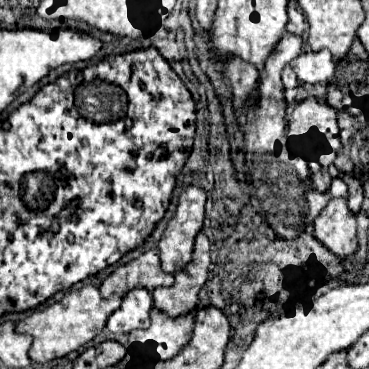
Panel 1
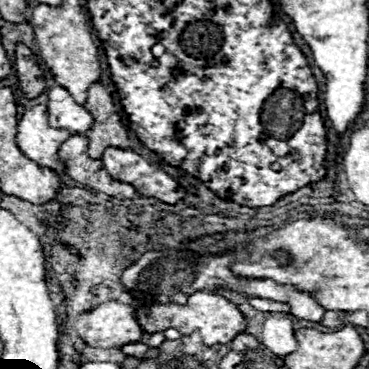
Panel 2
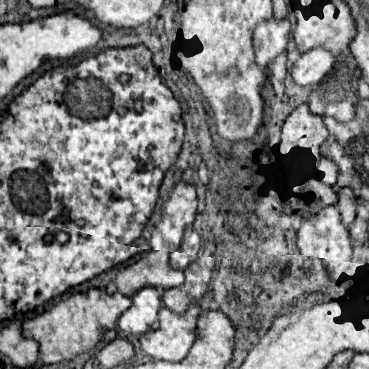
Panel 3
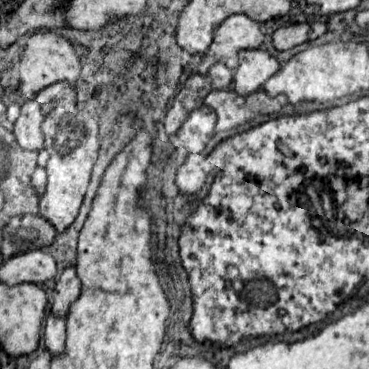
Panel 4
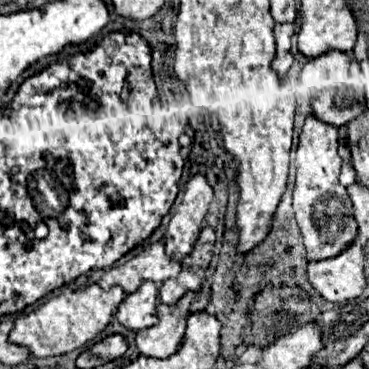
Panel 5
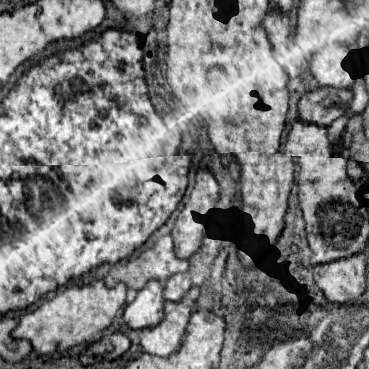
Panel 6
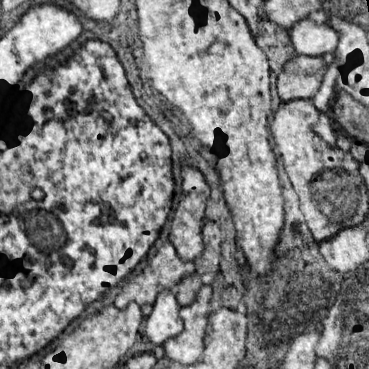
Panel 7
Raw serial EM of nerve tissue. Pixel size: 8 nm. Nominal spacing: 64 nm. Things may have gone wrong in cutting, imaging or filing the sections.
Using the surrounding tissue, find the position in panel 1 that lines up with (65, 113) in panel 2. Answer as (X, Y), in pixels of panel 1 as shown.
(133, 314)

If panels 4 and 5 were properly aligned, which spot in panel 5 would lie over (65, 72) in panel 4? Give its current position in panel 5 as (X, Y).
(322, 264)

